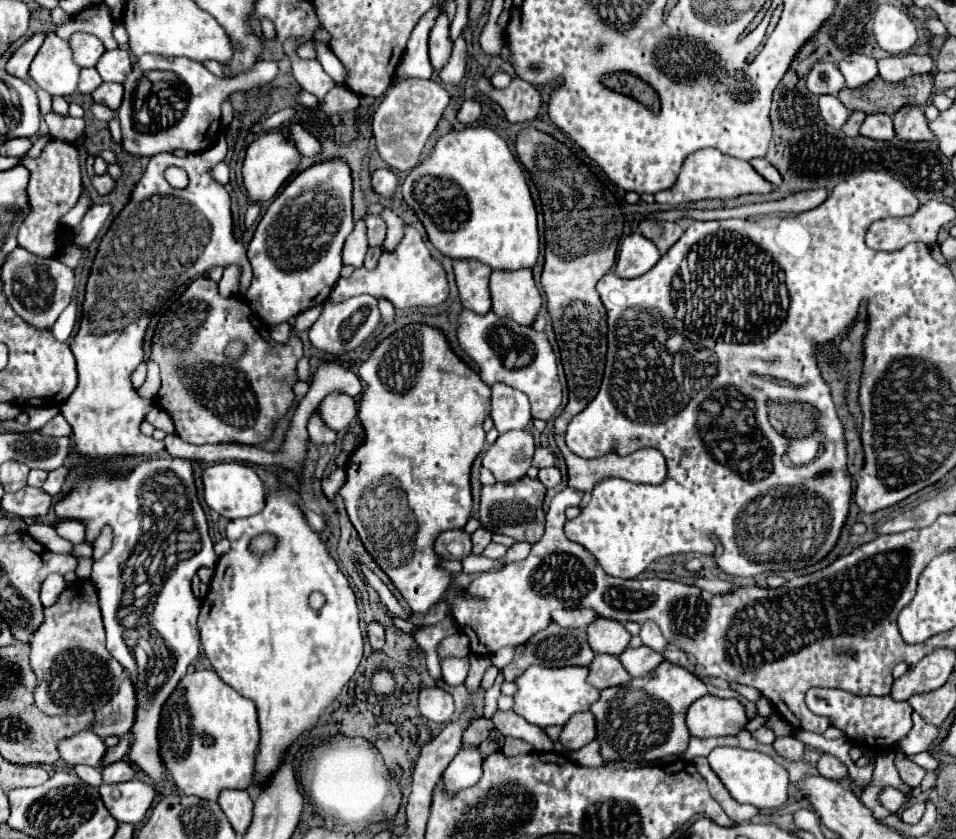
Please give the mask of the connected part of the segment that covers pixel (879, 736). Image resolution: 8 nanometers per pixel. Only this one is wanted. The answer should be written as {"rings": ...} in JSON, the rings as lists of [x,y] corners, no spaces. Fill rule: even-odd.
{"rings":[[[810,688],[806,692],[806,704],[814,714],[822,714],[830,718],[830,726],[842,730],[848,740],[856,744],[866,744],[872,740],[872,748],[876,746],[876,754],[892,750],[912,726],[912,708],[908,702],[896,702],[888,696],[854,696],[844,690],[828,690],[828,688]]]}

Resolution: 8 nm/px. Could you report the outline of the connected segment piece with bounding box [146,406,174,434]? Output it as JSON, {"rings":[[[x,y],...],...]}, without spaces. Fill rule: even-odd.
{"rings":[[[154,406],[154,408],[148,412],[146,420],[148,420],[150,424],[154,424],[154,428],[164,430],[166,434],[174,434],[174,424],[172,424],[172,420],[168,418],[168,414],[166,414],[162,408]]]}

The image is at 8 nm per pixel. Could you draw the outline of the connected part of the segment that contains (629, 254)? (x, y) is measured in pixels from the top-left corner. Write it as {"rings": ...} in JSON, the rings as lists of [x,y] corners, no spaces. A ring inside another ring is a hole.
{"rings":[[[628,234],[618,250],[616,274],[620,278],[636,278],[646,274],[660,260],[658,248],[642,234]]]}

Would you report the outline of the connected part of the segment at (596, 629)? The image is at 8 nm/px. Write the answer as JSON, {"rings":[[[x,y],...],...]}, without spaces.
{"rings":[[[596,618],[588,628],[588,642],[590,648],[596,654],[622,654],[628,648],[630,642],[630,634],[628,630],[616,622],[616,620],[608,620],[608,618]]]}

